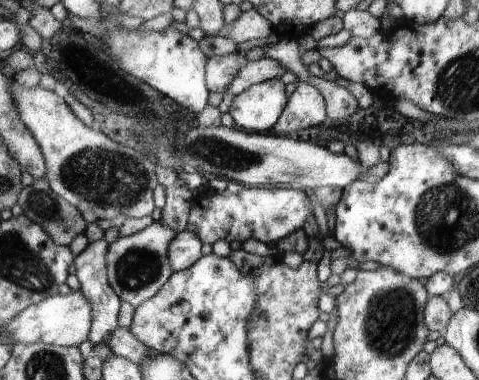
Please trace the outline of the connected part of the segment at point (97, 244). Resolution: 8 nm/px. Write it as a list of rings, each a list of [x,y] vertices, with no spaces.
[[[105,238],[96,240],[87,244],[85,250],[75,258],[75,272],[79,283],[81,283],[81,292],[83,296],[90,300],[91,308],[93,309],[93,327],[90,330],[89,339],[91,344],[105,344],[109,334],[119,327],[118,316],[121,307],[121,300],[115,294],[114,289],[111,288],[108,269],[107,269],[107,252],[109,243],[106,243]]]

